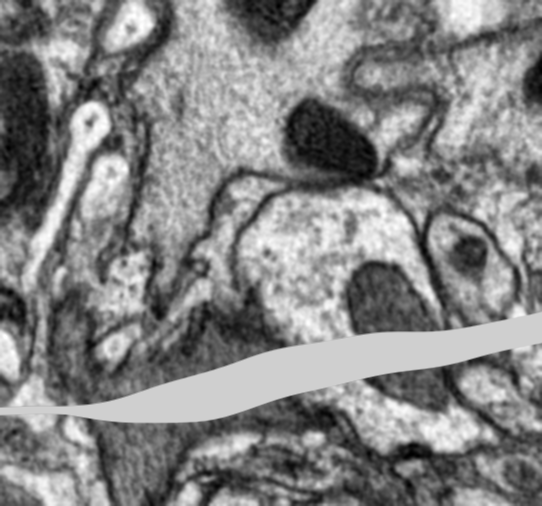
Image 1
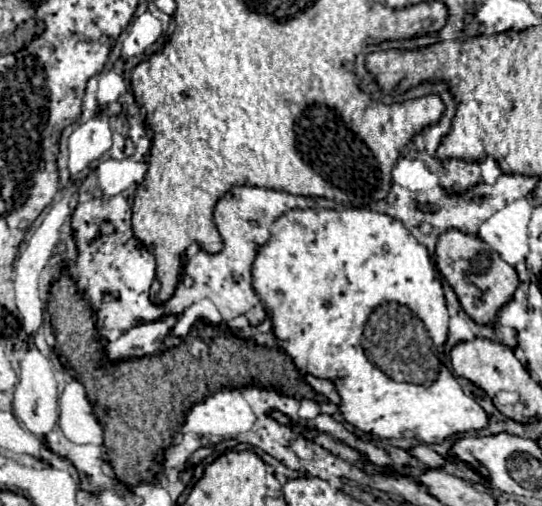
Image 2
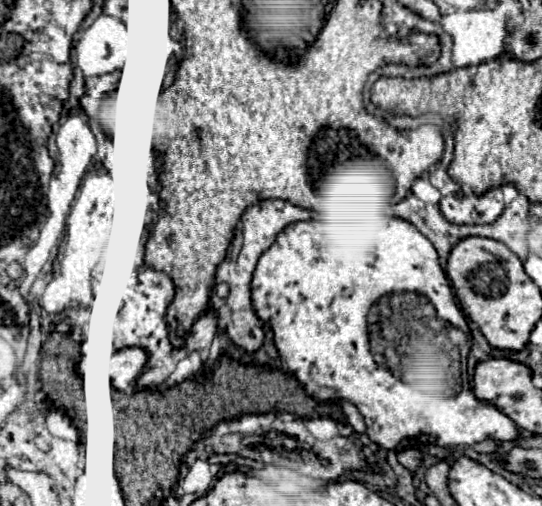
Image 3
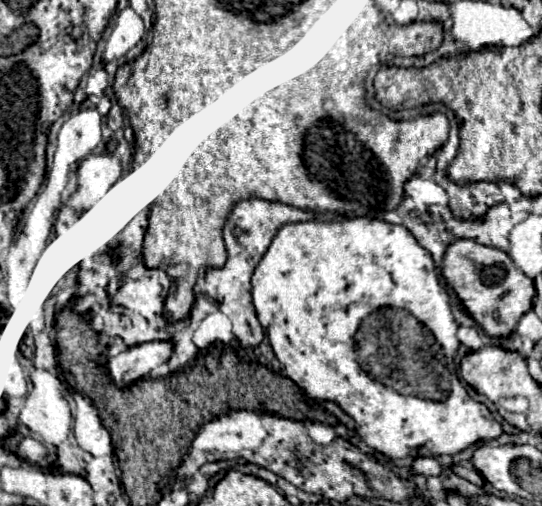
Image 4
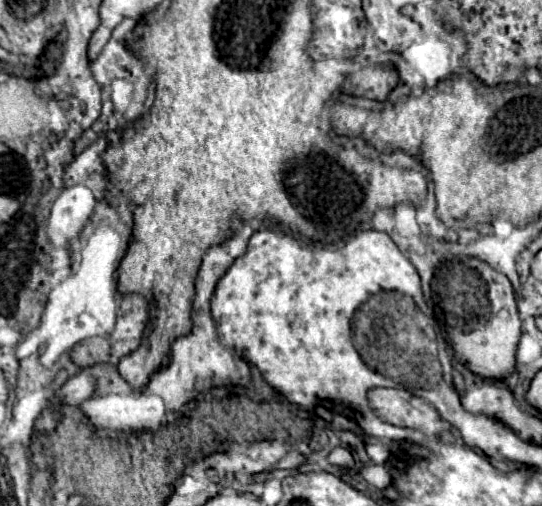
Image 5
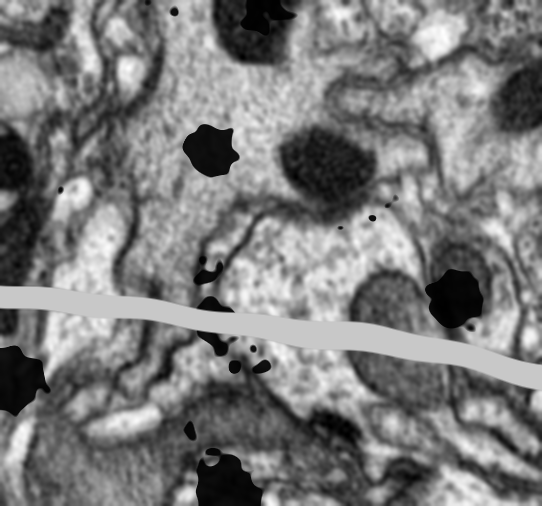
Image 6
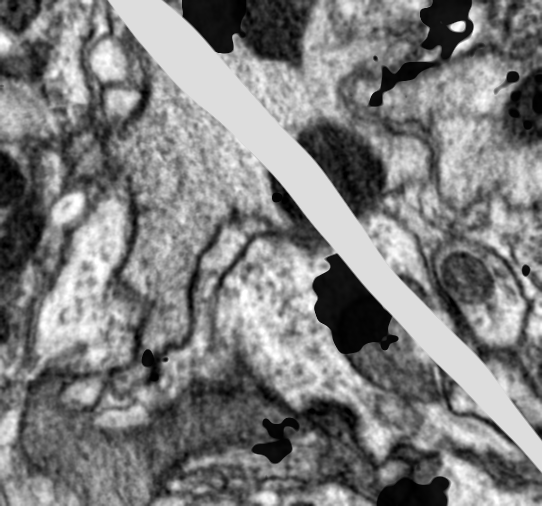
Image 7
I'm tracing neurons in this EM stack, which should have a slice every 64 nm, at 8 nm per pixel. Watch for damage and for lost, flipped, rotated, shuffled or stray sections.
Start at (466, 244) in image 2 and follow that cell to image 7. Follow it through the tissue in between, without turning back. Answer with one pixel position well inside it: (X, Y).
(478, 280)

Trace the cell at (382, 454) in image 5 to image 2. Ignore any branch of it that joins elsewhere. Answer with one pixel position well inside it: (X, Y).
(358, 260)

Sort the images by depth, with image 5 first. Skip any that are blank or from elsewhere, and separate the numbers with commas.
5, 6, 7, 3, 1, 4, 2

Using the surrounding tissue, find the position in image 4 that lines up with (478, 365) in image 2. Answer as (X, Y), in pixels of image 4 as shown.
(487, 369)

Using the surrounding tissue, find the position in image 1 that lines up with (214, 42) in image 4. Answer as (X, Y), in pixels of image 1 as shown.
(235, 40)

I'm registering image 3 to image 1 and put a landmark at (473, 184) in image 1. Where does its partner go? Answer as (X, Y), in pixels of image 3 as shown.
(492, 203)

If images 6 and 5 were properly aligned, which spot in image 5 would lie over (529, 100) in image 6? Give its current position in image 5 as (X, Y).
(525, 124)

